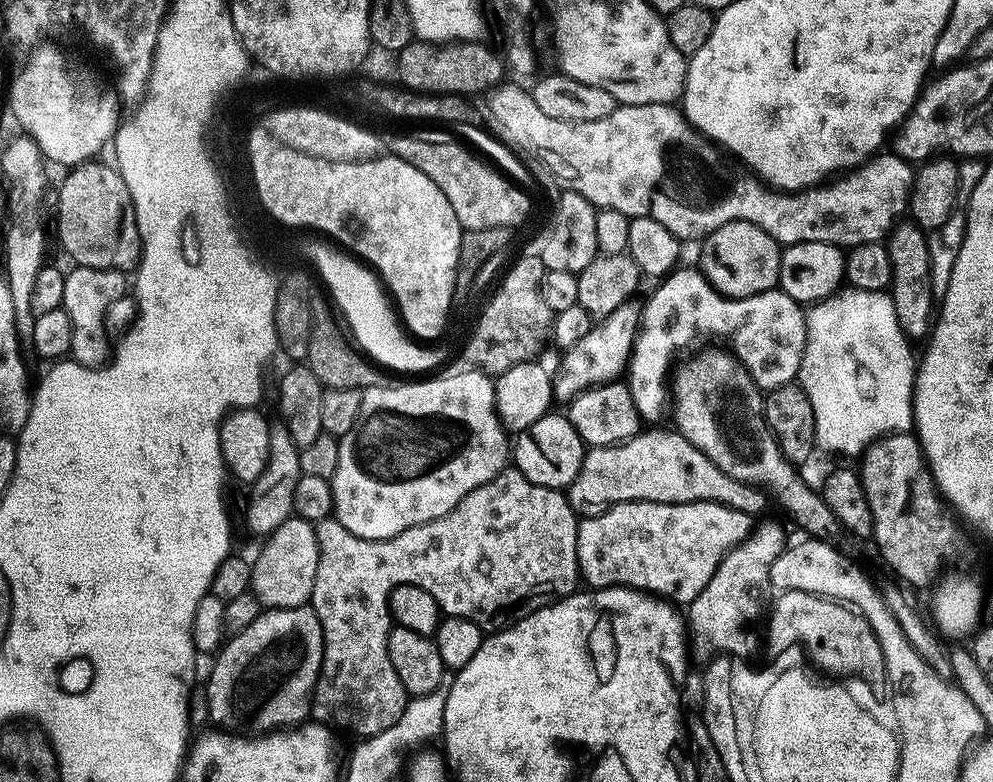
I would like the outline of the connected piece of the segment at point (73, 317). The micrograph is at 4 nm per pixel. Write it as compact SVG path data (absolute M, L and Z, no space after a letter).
M73 267L65 275L66 290L64 291L63 307L70 314L70 322L74 326L74 342L70 353L71 359L85 368L99 368L109 359L110 339L104 329L104 319L110 306L118 302L130 288L127 275L113 268L82 268Z

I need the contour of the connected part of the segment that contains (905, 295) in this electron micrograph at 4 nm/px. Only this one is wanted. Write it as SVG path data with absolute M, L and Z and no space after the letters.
M900 222L893 227L886 240L892 267L892 283L890 295L894 314L898 314L898 322L905 336L913 341L923 341L929 335L930 325L934 320L934 297L932 294L932 248L926 237L925 229L915 222Z

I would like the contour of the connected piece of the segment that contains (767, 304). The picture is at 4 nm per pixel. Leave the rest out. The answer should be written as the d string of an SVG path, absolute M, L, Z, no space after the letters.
M696 266L677 267L657 284L660 285L652 297L643 303L640 331L636 334L626 369L626 383L640 411L641 421L656 420L663 408L665 411L666 379L674 362L672 355L699 332L732 336L734 354L748 367L749 374L761 390L793 383L799 377L806 346L806 312L785 292L773 290L731 300L722 295Z

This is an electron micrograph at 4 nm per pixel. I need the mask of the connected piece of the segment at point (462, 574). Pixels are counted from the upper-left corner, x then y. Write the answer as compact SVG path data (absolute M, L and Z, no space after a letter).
M515 466L505 467L504 471L499 472L490 482L470 490L470 494L466 494L466 498L462 498L458 502L458 506L454 506L454 510L442 514L442 518L434 518L425 524L410 526L410 530L402 530L402 534L394 534L394 538L389 540L358 538L354 534L350 534L350 530L346 530L346 526L342 526L342 522L338 522L335 518L315 521L314 527L318 540L318 574L314 574L314 590L312 591L310 607L324 631L324 657L320 667L320 677L316 679L314 689L315 719L320 722L331 722L333 725L341 724L342 727L357 732L357 737L367 738L376 736L382 730L394 726L394 722L398 722L398 718L402 718L410 697L408 691L402 686L394 666L389 664L388 650L385 647L388 642L388 634L394 627L394 617L390 611L390 597L393 588L397 588L400 584L418 586L422 590L426 590L426 594L432 595L434 602L438 602L440 609L447 615L466 618L485 630L507 628L509 624L526 618L536 609L544 608L548 604L554 603L555 600L570 596L577 591L582 580L578 566L578 554L576 553L577 523L576 511L570 506L567 495L561 489L538 486L534 482L530 482L530 478L526 478Z

